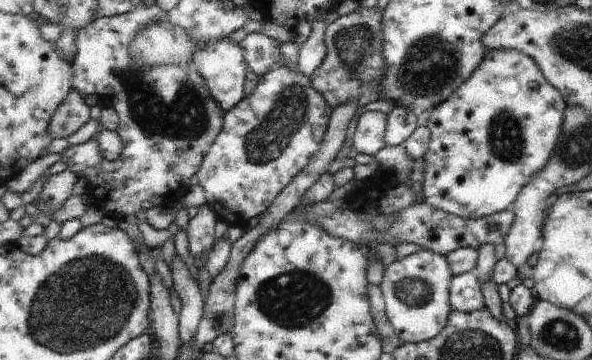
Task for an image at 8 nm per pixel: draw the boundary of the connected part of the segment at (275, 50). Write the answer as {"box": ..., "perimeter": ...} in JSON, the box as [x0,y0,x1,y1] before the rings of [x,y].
{"box":[240,29,281,78],"perimeter":[[[252,29],[241,41],[240,46],[244,48],[244,58],[249,69],[256,72],[258,78],[281,66],[281,44],[268,38],[266,34],[259,34]]]}

